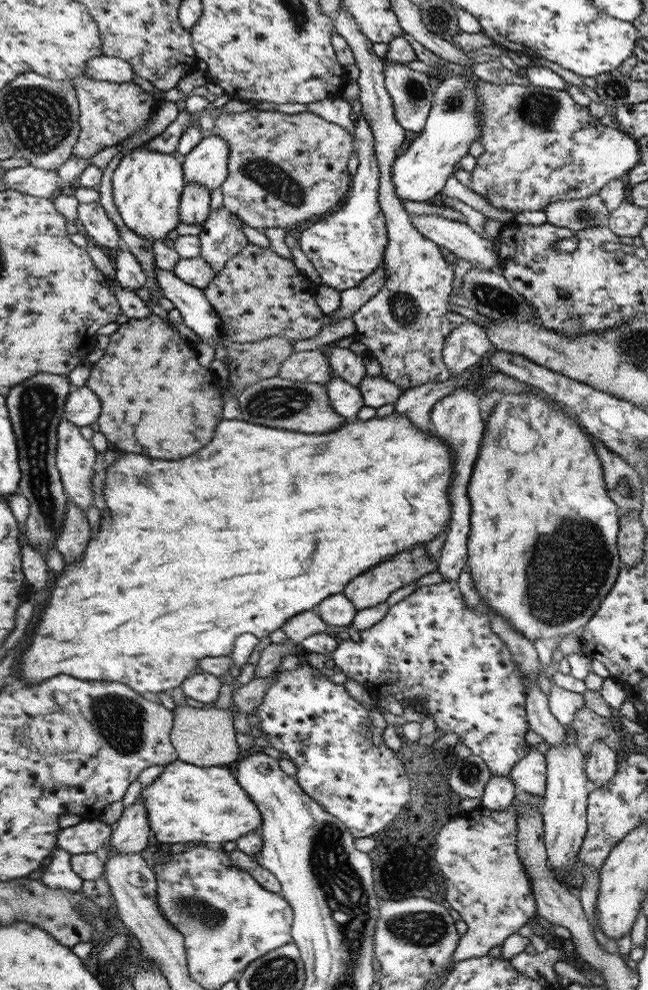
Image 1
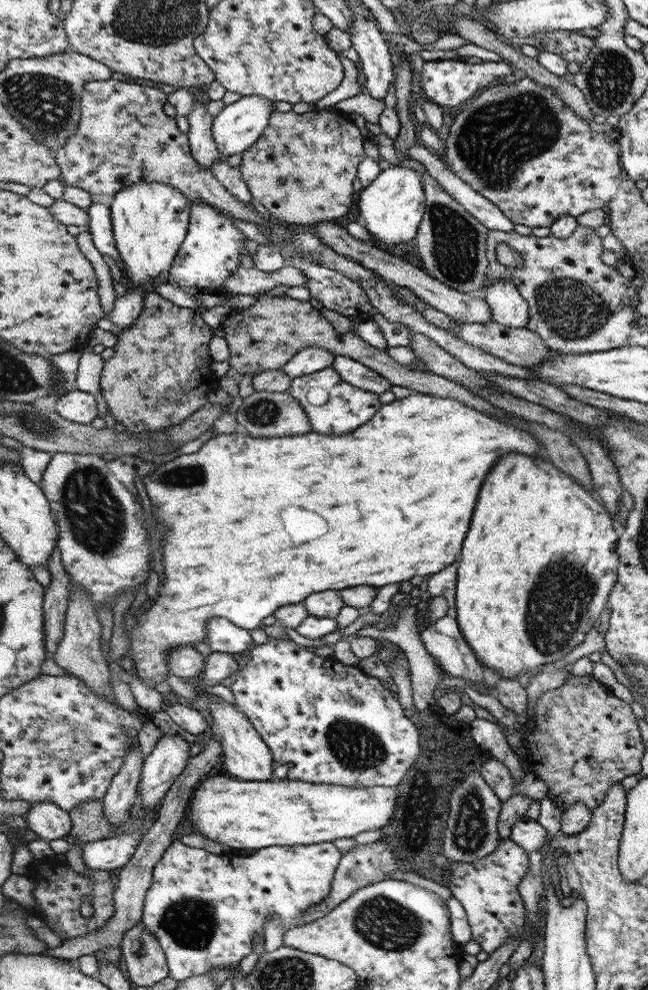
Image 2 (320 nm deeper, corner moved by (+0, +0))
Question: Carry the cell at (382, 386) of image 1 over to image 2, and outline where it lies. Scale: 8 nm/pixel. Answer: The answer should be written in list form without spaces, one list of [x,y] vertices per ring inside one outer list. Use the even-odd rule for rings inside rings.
[[[336,355],[331,365],[346,382],[362,390],[382,394],[393,386],[387,378],[378,374],[375,370],[357,363],[347,356]]]

